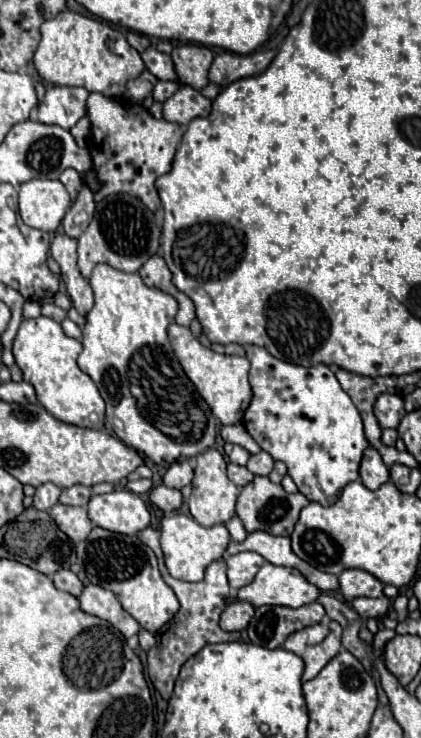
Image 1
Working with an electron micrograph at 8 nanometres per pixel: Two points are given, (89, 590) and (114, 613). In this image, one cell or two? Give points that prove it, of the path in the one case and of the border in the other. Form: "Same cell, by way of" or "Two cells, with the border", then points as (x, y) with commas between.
Same cell, by way of (114, 607)

